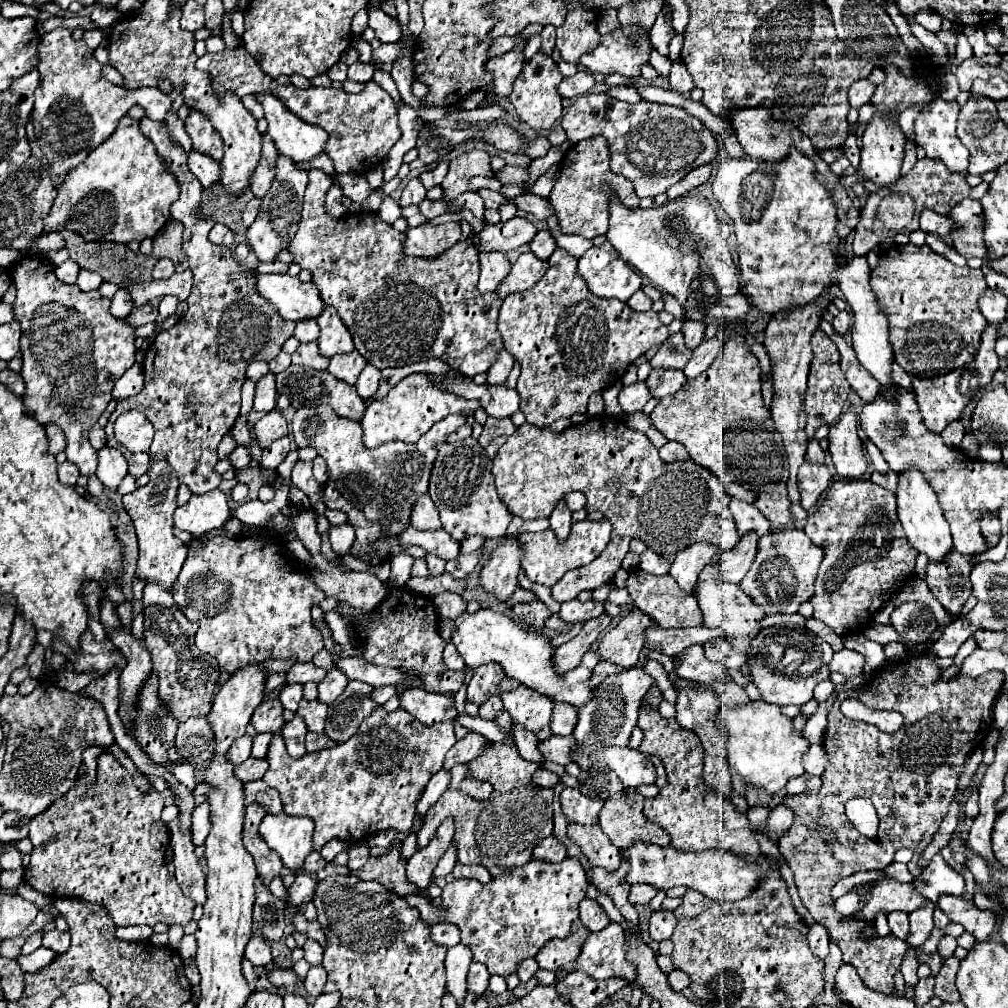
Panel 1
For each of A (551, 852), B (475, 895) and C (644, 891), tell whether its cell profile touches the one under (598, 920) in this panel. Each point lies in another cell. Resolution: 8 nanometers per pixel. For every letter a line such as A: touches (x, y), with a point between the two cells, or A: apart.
A: apart
B: touches (577, 907)
C: apart

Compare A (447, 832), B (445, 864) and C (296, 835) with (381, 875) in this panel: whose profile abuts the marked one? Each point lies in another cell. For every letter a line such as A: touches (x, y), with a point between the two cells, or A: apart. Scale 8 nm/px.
A: touches (410, 881)
B: apart
C: apart

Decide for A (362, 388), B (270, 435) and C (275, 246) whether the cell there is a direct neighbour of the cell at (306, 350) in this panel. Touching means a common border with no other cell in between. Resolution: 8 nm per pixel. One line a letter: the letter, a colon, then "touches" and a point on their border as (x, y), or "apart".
A: apart
B: apart
C: apart

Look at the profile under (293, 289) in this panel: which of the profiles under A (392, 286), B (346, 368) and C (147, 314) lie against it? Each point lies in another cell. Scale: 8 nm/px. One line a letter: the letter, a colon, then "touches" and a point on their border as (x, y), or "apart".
A: touches (318, 292)
B: apart
C: apart

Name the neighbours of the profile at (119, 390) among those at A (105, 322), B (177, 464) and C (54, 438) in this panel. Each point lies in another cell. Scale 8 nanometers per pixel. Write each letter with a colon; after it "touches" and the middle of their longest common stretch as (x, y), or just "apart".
A: touches (118, 378)
B: touches (141, 388)
C: apart

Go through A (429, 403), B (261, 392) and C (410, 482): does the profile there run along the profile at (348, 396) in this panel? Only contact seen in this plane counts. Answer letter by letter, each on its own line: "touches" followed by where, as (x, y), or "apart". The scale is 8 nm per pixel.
A: touches (363, 412)
B: touches (275, 382)
C: touches (332, 410)

